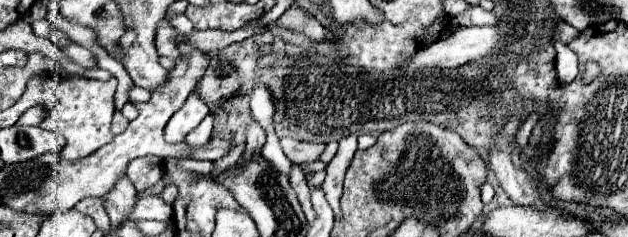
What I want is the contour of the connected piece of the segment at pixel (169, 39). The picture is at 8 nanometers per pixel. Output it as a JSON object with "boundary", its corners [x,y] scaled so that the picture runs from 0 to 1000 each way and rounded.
{"boundary":[[[264,84],[252,93],[252,127],[248,127],[248,211],[255,236],[268,236],[274,253],[280,253],[287,236],[283,186],[280,186],[280,127],[268,110]]]}

